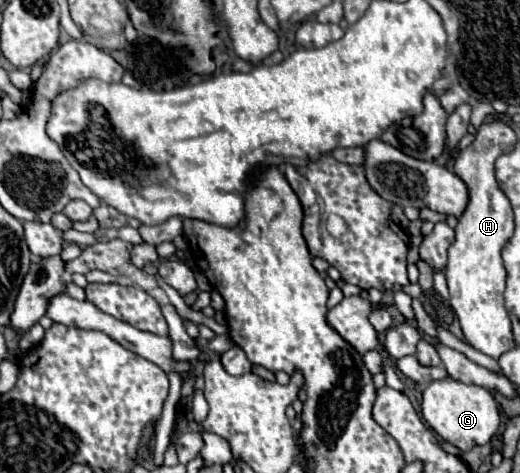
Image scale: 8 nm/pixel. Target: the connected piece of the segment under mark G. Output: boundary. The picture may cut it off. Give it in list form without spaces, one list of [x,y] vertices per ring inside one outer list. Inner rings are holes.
[[[454,378],[436,380],[424,390],[422,416],[440,438],[460,452],[468,452],[478,444],[488,444],[500,426],[500,408],[494,396],[482,386],[468,386]]]

